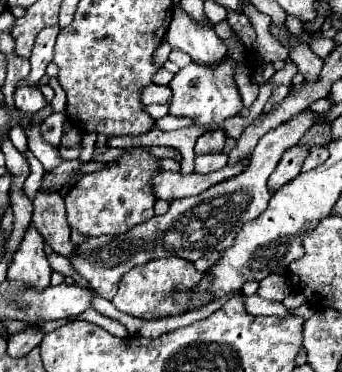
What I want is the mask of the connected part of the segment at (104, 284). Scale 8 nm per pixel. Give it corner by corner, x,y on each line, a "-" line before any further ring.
305,110
299,116
291,118
289,122
283,122
279,128
267,132
259,140
255,152
251,154
247,168
241,174
233,176
231,180
219,182
197,196
173,200
165,214
153,216
151,220
137,224
125,234
87,238
69,256
73,270
81,274
99,296
103,296
105,300
112,300
117,294
121,278
131,268
141,266
147,260
177,256
177,258
195,262
199,256
205,256
215,250
221,252
223,248
229,248
239,228
243,228
245,222
259,218
259,214
267,208
269,198
271,198
267,190
267,180
271,172
277,168
283,152
295,146
299,138
307,132
307,128
313,126
311,116
315,114
311,110

